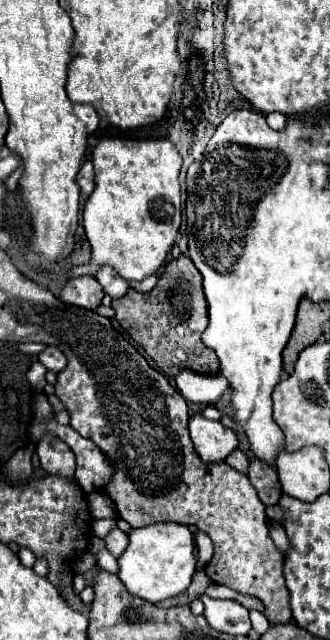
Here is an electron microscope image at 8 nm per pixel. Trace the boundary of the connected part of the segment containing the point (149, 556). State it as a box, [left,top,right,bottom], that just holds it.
[117,523,195,603]

